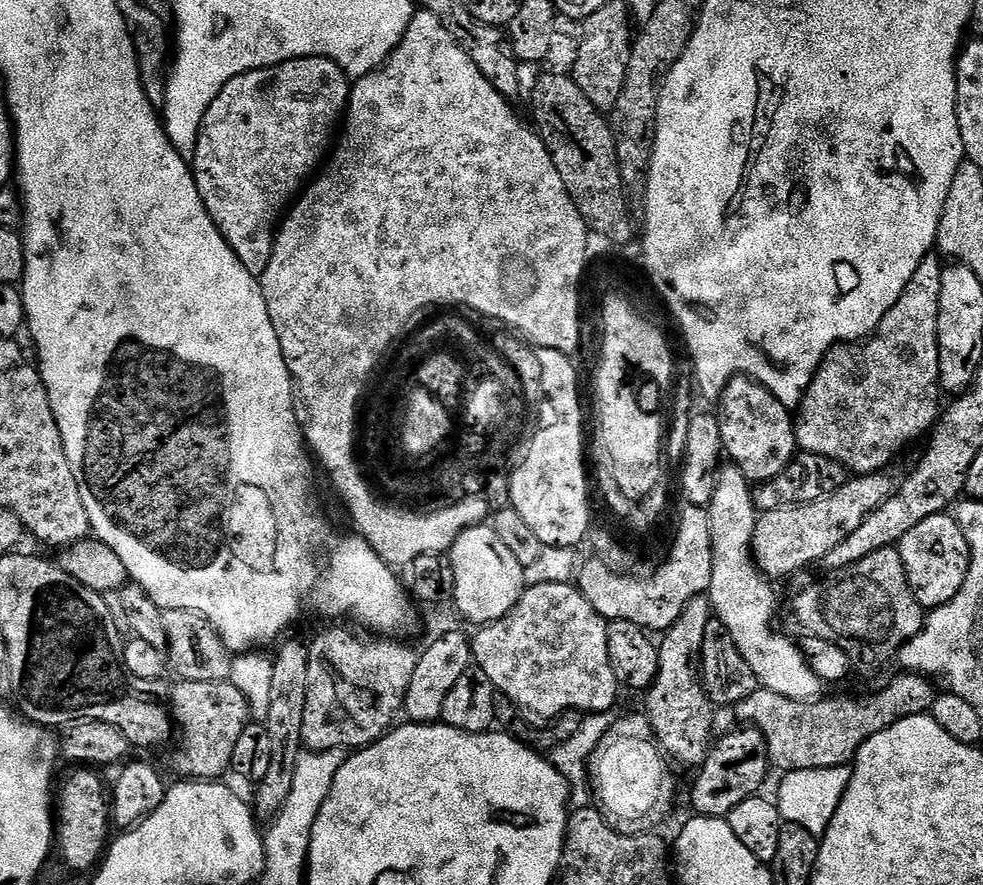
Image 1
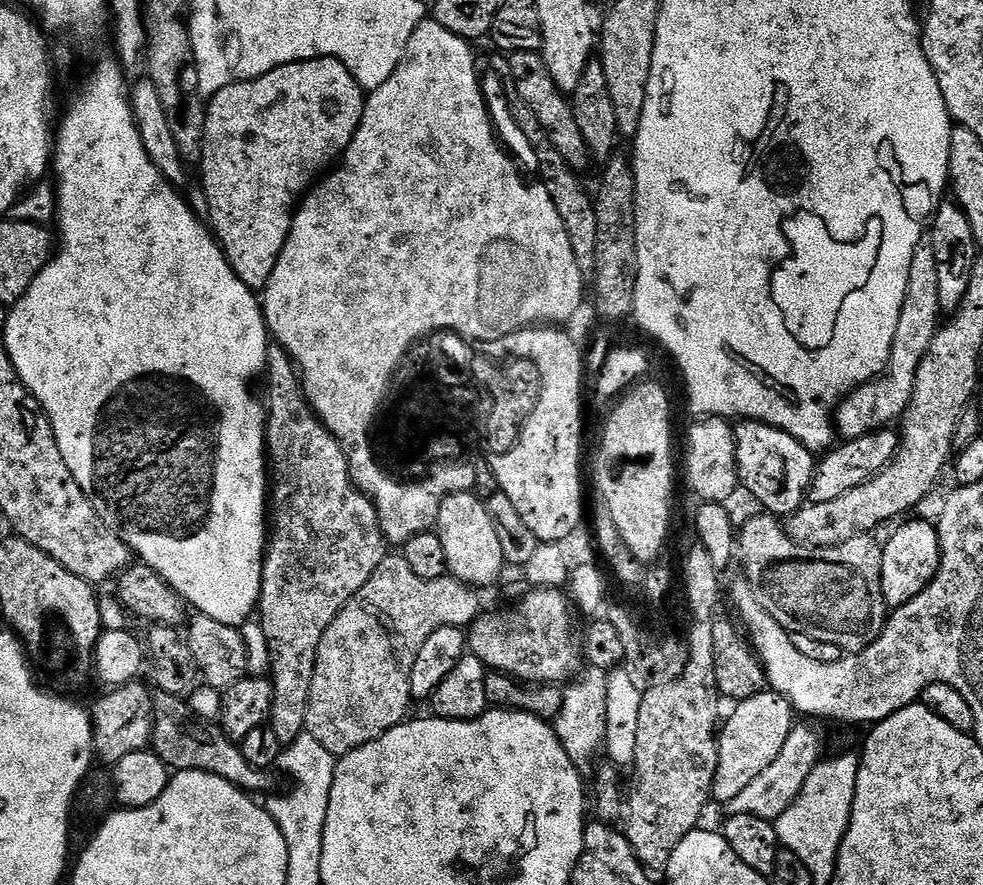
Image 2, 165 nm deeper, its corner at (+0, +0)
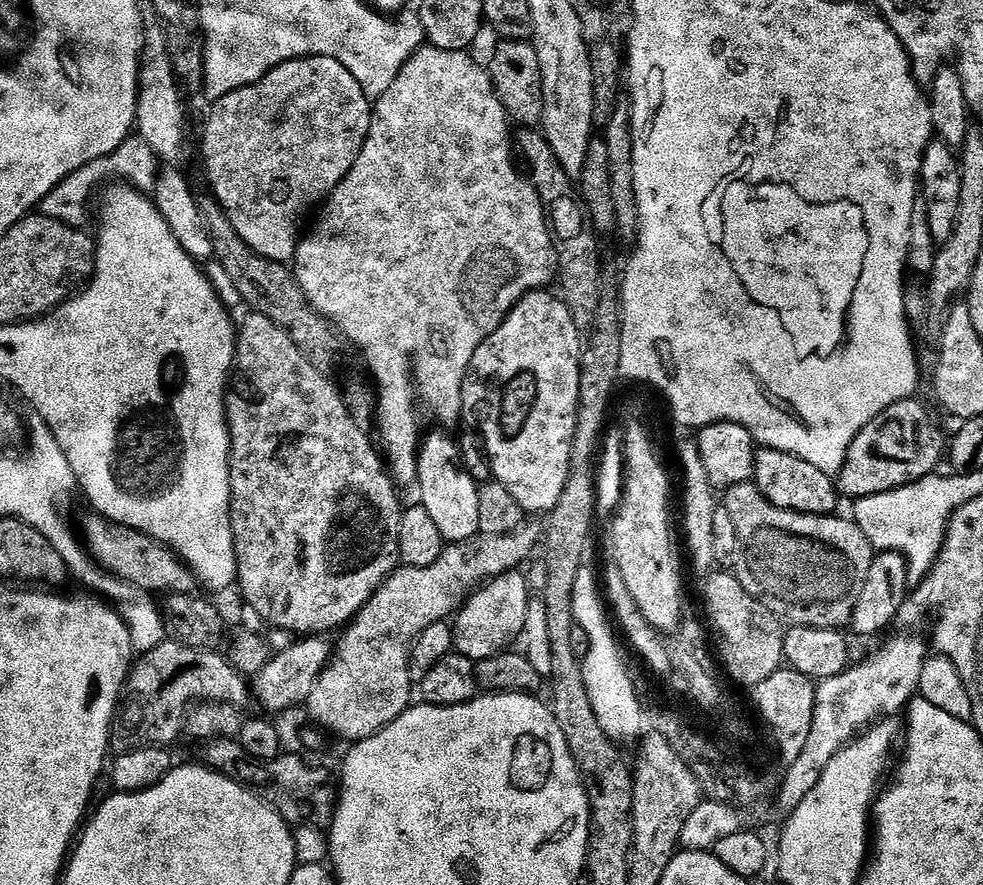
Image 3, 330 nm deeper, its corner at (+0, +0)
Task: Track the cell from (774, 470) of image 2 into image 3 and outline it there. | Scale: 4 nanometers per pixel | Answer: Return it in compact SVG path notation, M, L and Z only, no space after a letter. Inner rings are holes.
M761 447L756 454L752 480L756 489L774 506L791 512L808 512L812 516L827 516L835 513L838 489L833 477L818 470L818 466L810 466L802 458L794 454L786 454L782 450Z

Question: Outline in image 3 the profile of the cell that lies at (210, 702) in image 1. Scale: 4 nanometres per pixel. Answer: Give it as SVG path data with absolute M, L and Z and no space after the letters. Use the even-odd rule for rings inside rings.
M323 635L305 636L293 642L288 649L269 655L266 666L251 677L250 692L268 712L288 712L291 708L307 705L310 690L314 690L314 682L328 665L334 651L331 643L327 644Z

